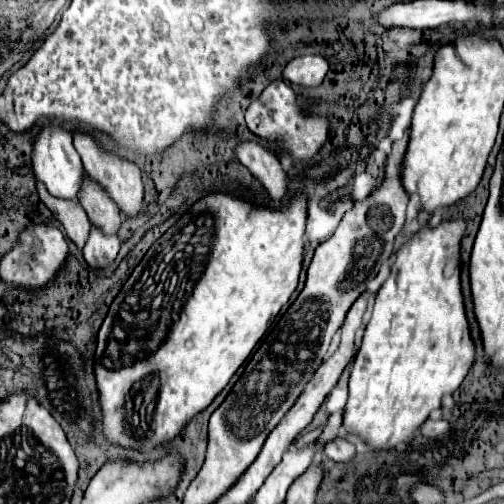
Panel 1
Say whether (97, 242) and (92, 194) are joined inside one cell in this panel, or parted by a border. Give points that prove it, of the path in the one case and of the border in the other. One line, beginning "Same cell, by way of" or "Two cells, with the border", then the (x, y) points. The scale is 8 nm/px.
Two cells, with the border (92, 223), (96, 224), (96, 227), (100, 227), (100, 229), (102, 231), (105, 231), (108, 235), (117, 235)

